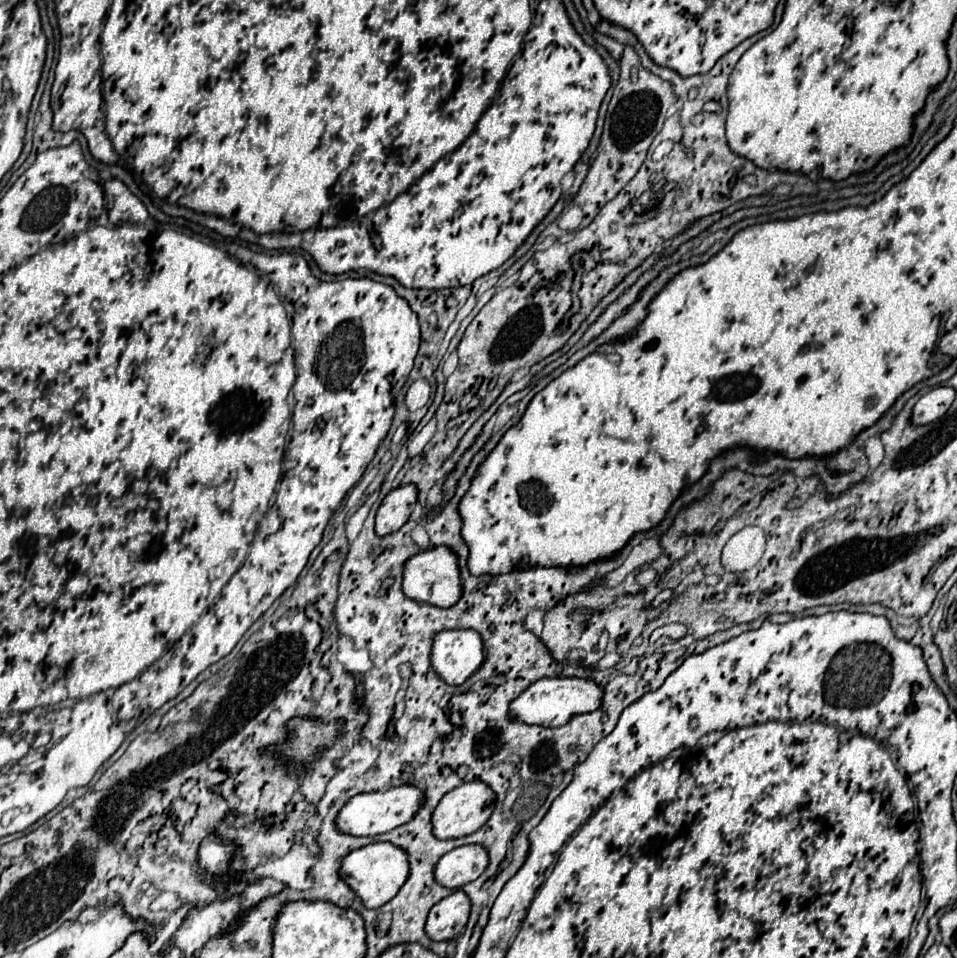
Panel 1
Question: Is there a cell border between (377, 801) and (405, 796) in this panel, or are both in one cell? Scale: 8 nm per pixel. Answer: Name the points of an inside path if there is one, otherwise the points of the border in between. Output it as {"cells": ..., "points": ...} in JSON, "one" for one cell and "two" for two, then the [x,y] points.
{"cells":"one","points":[[404,795]]}

